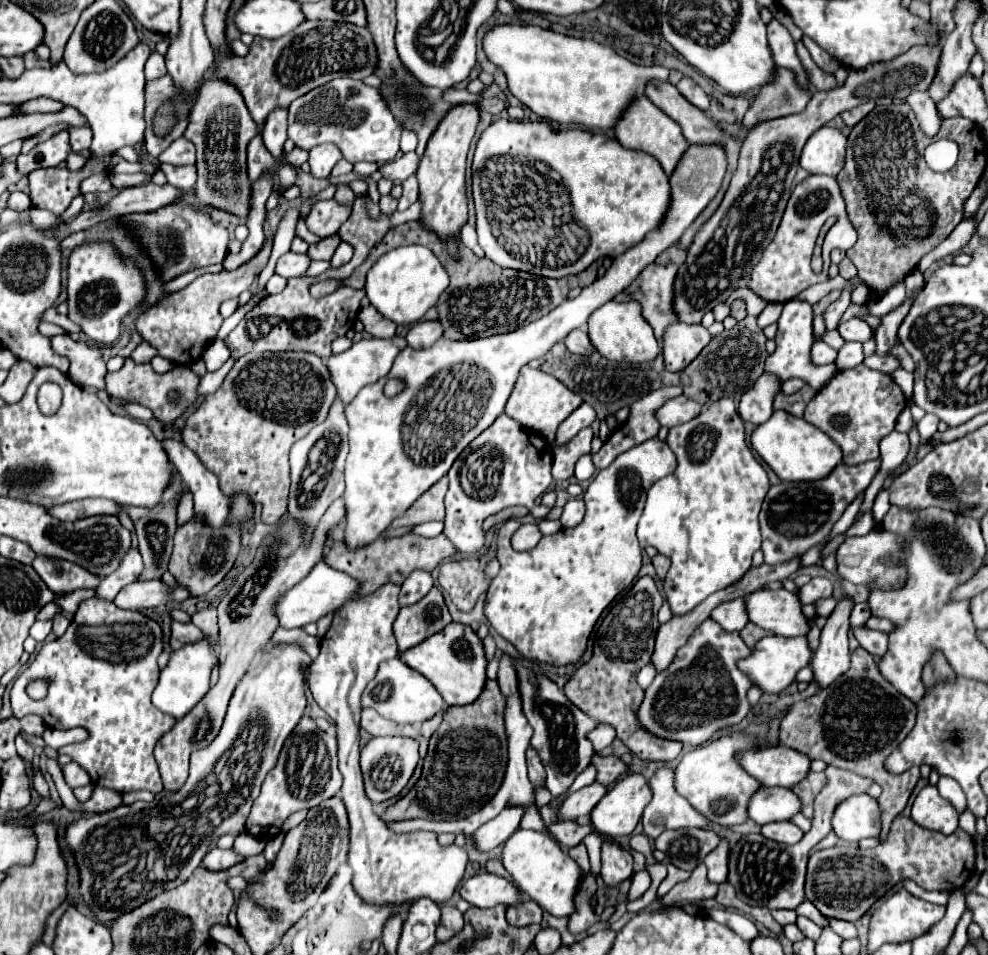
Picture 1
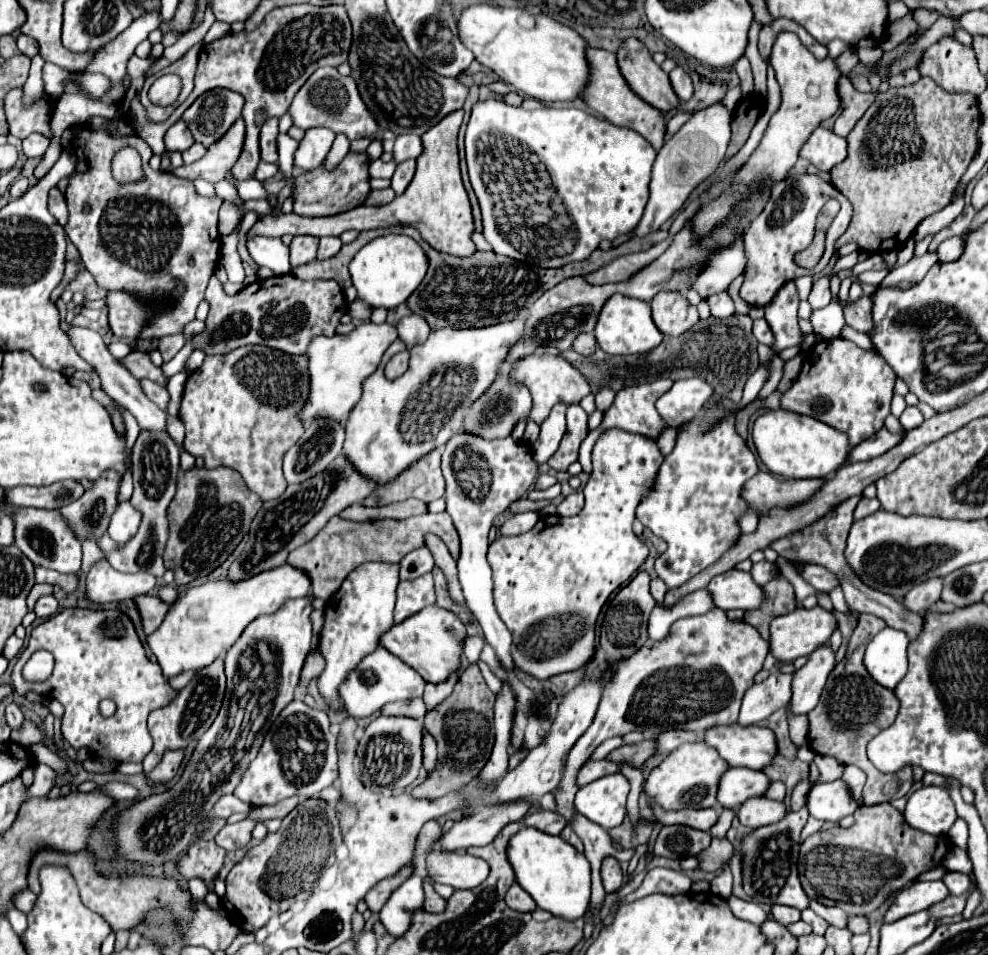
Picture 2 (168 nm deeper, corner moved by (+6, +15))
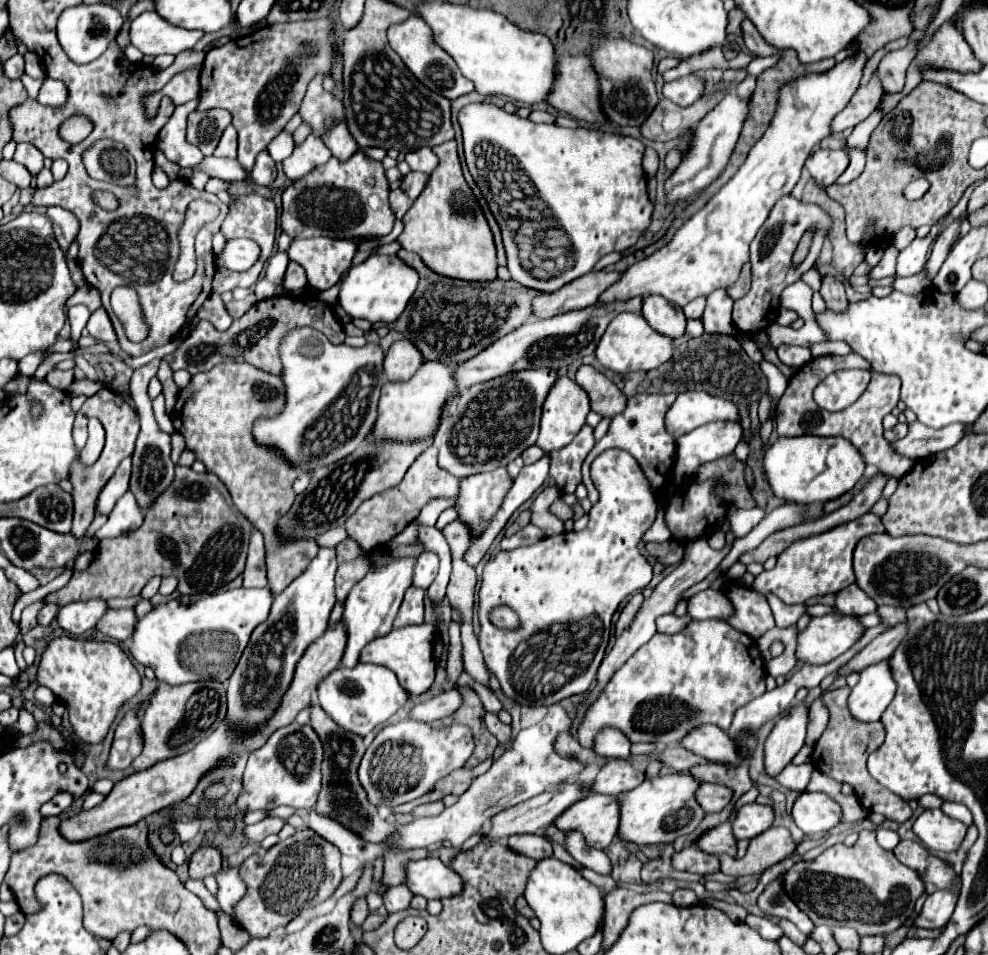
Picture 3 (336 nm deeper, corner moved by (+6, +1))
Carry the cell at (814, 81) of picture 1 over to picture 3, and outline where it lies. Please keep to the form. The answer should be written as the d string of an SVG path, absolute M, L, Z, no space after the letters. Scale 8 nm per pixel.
M845 145L843 149L849 153L849 167L847 167L845 173L837 179L837 183L851 183L855 177L861 175L861 171L863 171L863 167L865 167L865 151L855 149L855 147L849 147L849 145Z

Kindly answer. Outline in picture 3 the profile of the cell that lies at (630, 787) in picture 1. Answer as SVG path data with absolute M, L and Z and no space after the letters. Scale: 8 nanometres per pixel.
M591 793L563 811L555 825L561 831L581 831L591 847L605 849L619 829L619 797Z

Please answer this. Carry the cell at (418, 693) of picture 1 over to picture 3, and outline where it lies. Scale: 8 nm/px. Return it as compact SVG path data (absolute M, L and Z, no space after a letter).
M359 663L353 669L335 669L327 679L321 681L317 697L319 705L335 723L357 735L367 735L377 725L393 717L407 703L409 693L403 687L399 687L397 675L391 669L373 663Z

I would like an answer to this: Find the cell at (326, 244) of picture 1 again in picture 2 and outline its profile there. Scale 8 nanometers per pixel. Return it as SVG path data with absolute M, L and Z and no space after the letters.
M299 235L299 237L293 237L291 245L289 245L289 251L291 251L291 269L297 269L309 261L315 259L315 253L317 253L317 237L311 237L311 235Z

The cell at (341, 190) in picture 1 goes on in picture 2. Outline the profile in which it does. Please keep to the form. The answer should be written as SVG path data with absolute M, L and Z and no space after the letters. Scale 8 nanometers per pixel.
M337 135L337 139L335 139L335 143L333 143L333 147L331 147L331 151L329 151L329 155L325 157L325 161L323 161L323 165L327 167L327 169L333 169L333 167L337 167L339 163L341 163L341 159L349 153L349 145L351 145L351 141L345 137L345 135Z

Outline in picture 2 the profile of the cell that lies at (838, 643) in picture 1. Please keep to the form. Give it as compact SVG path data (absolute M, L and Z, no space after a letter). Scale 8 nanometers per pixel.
M823 645L817 651L809 655L809 661L805 667L801 667L793 675L791 683L791 713L793 715L807 715L811 709L815 709L821 689L825 687L827 675L835 667L835 653Z

